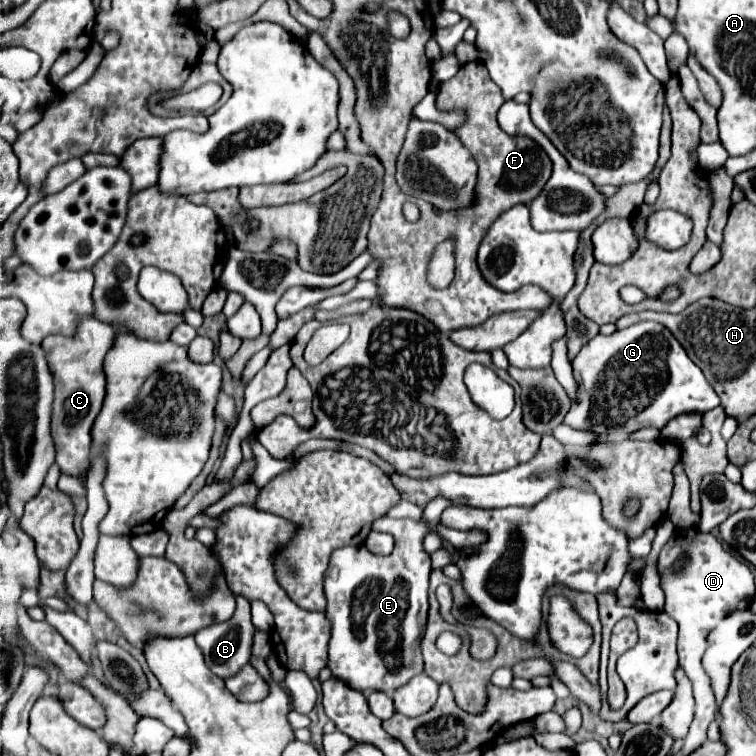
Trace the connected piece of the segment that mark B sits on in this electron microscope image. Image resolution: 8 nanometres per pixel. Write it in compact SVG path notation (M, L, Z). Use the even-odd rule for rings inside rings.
M237 595L237 611L235 615L225 621L225 623L217 623L217 625L211 625L207 629L201 629L197 635L195 635L195 641L199 645L199 649L203 651L205 655L205 663L207 667L221 679L227 679L227 677L233 677L235 673L239 673L239 669L243 665L249 663L249 657L251 657L251 645L253 645L253 623L251 623L251 611L249 611L249 601L245 597L239 597Z

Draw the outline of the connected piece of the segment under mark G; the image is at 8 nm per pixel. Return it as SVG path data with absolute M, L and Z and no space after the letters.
M643 321L611 335L597 335L583 345L571 365L579 385L577 401L571 401L571 409L563 419L563 425L571 429L623 437L639 429L661 429L681 413L705 413L719 405L719 397L701 369L661 323Z

